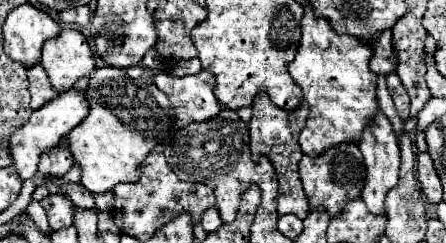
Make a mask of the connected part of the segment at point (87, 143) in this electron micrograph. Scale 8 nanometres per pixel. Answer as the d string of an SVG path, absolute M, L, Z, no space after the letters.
M115 67L93 71L85 91L91 111L85 121L67 135L69 151L83 169L81 183L91 193L109 191L117 183L137 183L141 177L139 167L145 157L173 127L173 105L169 97L151 81L151 69L145 69L139 79L133 79L125 69Z

